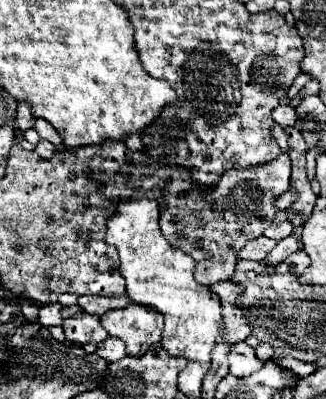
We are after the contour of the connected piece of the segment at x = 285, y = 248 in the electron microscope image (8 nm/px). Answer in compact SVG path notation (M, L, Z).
M291 234L291 236L287 236L287 238L283 238L279 244L277 244L277 250L273 250L273 254L271 256L267 256L267 264L277 264L277 262L281 262L281 260L285 260L289 254L293 254L293 252L297 252L301 246L299 246L299 238L295 236L295 234Z

